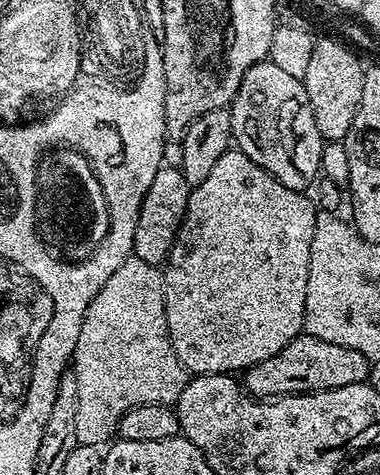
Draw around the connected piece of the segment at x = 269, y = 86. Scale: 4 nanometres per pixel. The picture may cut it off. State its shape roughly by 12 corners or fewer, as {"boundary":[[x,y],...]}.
{"boundary":[[252,65],[229,112],[237,150],[305,192],[324,140],[303,80]]}

